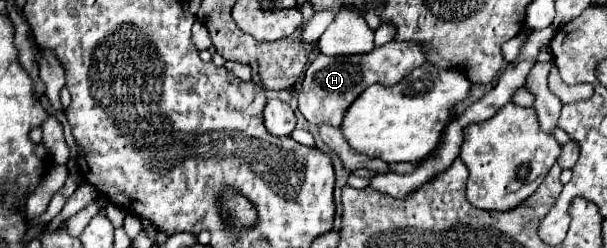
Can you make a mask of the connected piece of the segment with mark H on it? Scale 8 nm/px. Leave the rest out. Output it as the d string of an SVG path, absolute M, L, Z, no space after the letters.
M395 40L381 48L373 48L367 54L355 54L345 58L325 58L325 54L319 54L307 68L303 88L299 94L299 112L307 118L307 122L315 126L329 124L339 128L343 124L347 108L365 88L369 88L371 84L391 86L399 82L403 76L407 76L413 68L421 66L423 62L425 54L419 44L395 42Z

